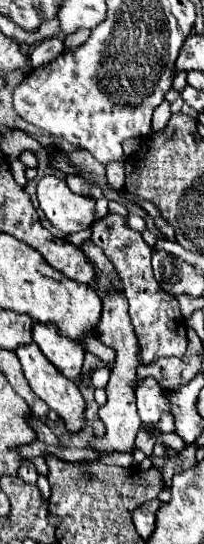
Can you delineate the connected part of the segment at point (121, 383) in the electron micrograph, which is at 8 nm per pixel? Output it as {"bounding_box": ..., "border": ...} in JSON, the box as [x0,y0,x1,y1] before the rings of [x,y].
{"bounding_box":[91,287,141,455],"border":[[[111,287],[103,295],[103,315],[95,335],[103,345],[109,345],[117,351],[117,361],[111,369],[111,377],[105,387],[107,403],[99,407],[99,418],[105,424],[106,433],[103,437],[93,437],[91,449],[95,449],[97,455],[107,455],[113,451],[121,451],[121,453],[133,451],[133,441],[141,427],[139,413],[135,407],[135,369],[139,367],[139,347],[137,347],[137,337],[133,333],[133,325],[127,311],[127,297],[121,289]]]}

